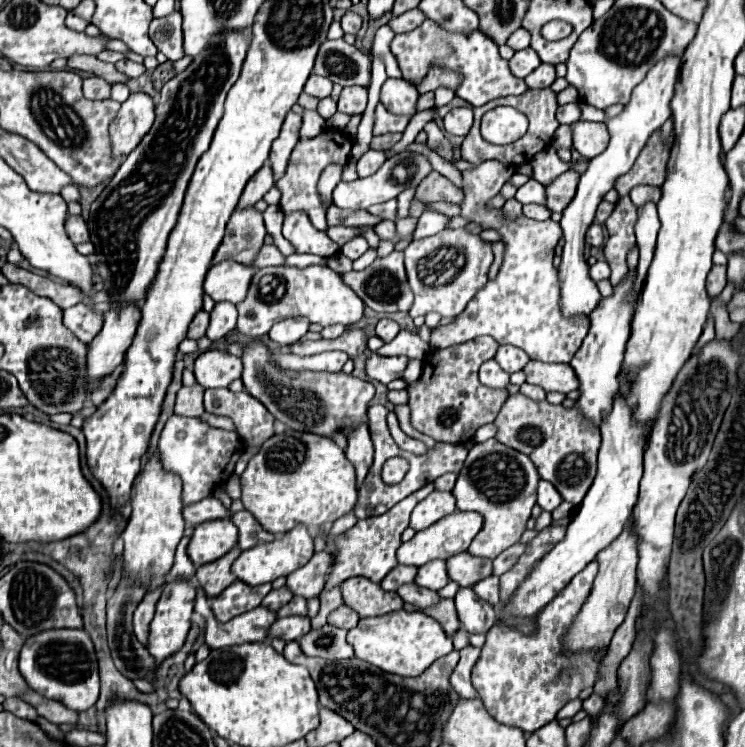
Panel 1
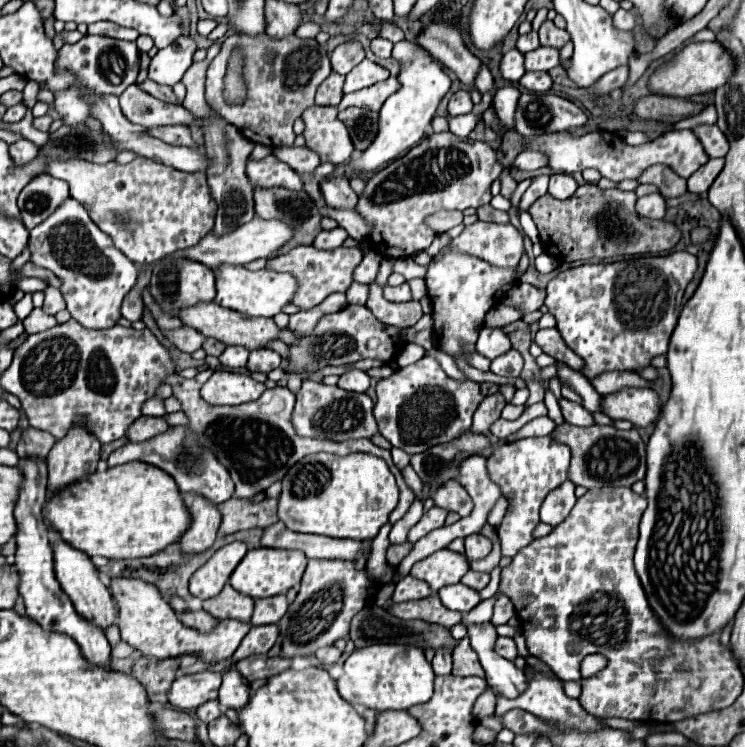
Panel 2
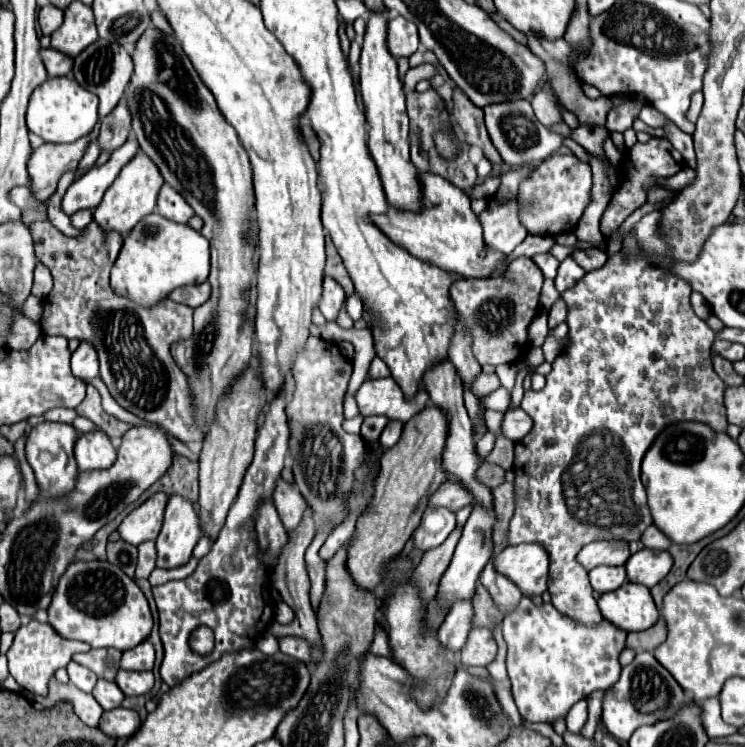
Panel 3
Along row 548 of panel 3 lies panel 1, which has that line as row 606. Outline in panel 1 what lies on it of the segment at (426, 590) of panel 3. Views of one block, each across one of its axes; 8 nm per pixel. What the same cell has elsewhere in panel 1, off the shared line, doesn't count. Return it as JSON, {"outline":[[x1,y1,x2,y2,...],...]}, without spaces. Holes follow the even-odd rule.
{"outline":[[442,598,440,604,436,604,436,608,426,608,424,612,430,618,434,618,436,622,440,622,448,636,452,636,460,628,460,622,458,622,456,608,454,608,454,600,452,598]]}

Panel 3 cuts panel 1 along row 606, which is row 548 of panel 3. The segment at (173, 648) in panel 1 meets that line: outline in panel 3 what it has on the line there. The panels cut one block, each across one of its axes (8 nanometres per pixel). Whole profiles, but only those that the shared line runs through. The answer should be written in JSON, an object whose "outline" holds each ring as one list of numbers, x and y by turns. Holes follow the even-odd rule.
{"outline":[[170,496,164,512,164,526,156,538,156,568,170,570,188,562,198,538,200,526,196,508,182,496]]}

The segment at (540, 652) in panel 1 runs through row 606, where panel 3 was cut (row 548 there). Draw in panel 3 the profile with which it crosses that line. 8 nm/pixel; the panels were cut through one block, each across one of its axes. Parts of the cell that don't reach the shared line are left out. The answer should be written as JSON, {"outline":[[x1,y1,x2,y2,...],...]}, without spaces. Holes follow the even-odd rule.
{"outline":[[638,246,638,252,626,252,626,250,618,250,618,252,614,252,614,254,610,254,610,258,608,258,608,262,606,262,606,266,604,268,600,268,600,270,592,270,592,272,586,272,584,274,584,278,580,278,580,282,576,284,576,286,572,286,572,288,568,288,564,294,562,294,562,300,568,304,568,316,566,316,566,324,568,324,568,342,566,342,566,346,564,346,564,350,556,356,556,360,552,362,552,372,546,376,546,386,540,390,540,392,534,392,534,390,526,390,524,392,524,400,522,400,522,410,526,410,528,414,530,414,530,418,534,420,534,428,530,430,530,434,528,436,524,436,518,444,516,444,516,458,514,458,514,472,516,472,516,480,514,480,514,484,516,484,516,512,514,512,514,516,512,516,512,520,510,520,510,532,508,532,508,544,524,544,524,542,536,542,536,544,540,544,540,546,544,546,546,548,546,552,548,552,548,556,550,556,550,576,548,576,548,592,550,592,550,596,552,596,552,604,560,610,560,612,564,612,566,616,570,616,570,618,576,618,576,620,580,620,580,622,584,622,584,624,588,624,588,626,592,626,592,624,598,624,600,620,602,620,602,614,600,614,600,610,598,610,598,604,596,604,596,600,594,600,594,596,592,596,592,586,590,586,590,580,588,580,588,572,576,562,576,554,580,552,580,548,582,546,586,546,586,544,590,544,590,542,596,542,596,540,626,540,626,542,632,542,632,540,640,540,640,536,642,536,642,532,652,524,652,516,650,516,650,510,648,510,648,504,646,504,646,490,644,490,644,486,642,486,642,482,640,482,640,462,642,462,642,458,644,458,644,454,646,454,646,450,652,446,652,442,654,442,654,438,662,432,662,428,666,426,666,418,668,418,668,424,672,424,672,422,682,422,682,420,688,420,688,422,704,422,704,424,708,424,708,426,712,426,712,428,716,428,716,432,726,432,726,426,728,426,728,422,726,422,726,408,724,408,724,390,726,390,726,384,724,384,724,380,714,372,714,368,712,368,712,358,710,358,710,348,712,348,712,344,714,344,714,338,716,338,716,334,708,328,708,324,704,322,704,320,700,320,696,314,694,314,694,310,692,310,692,306,690,306,690,294,692,294,692,288,688,286,688,282,684,282,682,278,676,278,676,274,672,274,672,270,664,270,664,266,656,266,656,262,648,262,648,254,644,254,644,250,640,250,640,246]]}

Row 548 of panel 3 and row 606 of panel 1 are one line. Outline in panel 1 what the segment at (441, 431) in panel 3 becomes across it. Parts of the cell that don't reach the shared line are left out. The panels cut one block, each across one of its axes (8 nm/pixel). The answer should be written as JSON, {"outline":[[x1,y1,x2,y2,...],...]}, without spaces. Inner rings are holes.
{"outline":[[350,578,340,586,344,604,350,606,360,618,388,614,392,610,402,608,402,600,396,592,384,592,378,584,368,578]]}

